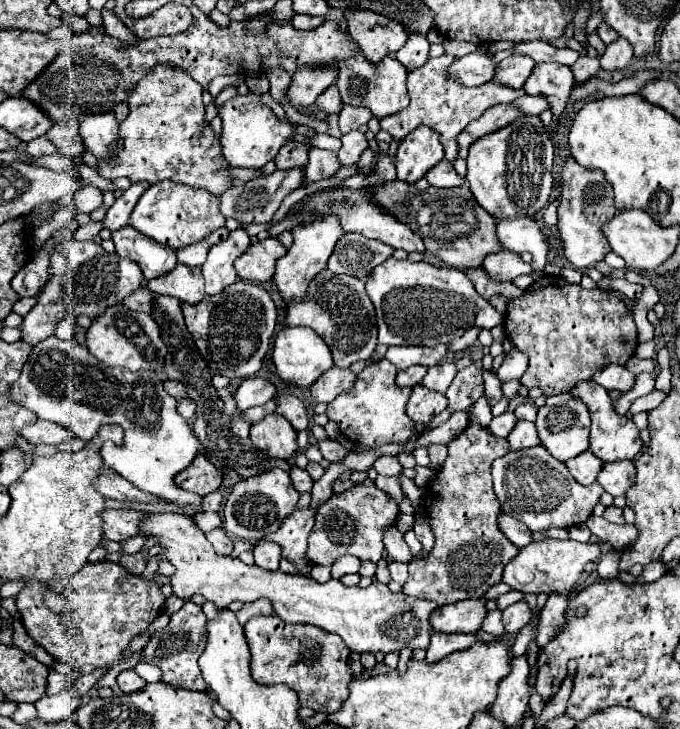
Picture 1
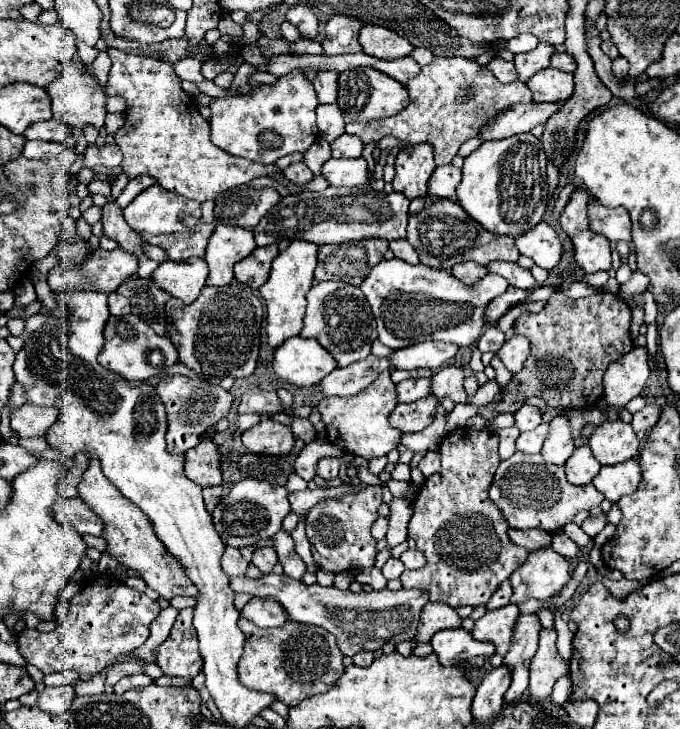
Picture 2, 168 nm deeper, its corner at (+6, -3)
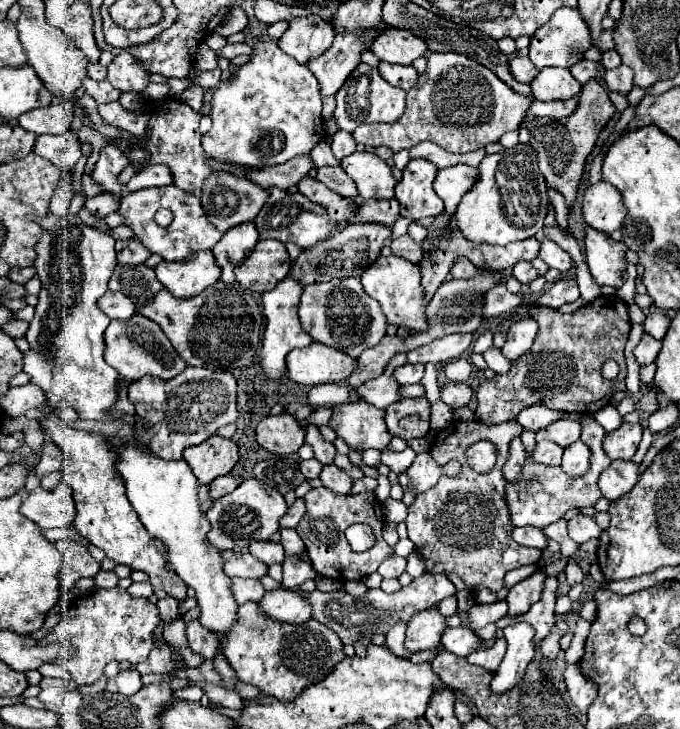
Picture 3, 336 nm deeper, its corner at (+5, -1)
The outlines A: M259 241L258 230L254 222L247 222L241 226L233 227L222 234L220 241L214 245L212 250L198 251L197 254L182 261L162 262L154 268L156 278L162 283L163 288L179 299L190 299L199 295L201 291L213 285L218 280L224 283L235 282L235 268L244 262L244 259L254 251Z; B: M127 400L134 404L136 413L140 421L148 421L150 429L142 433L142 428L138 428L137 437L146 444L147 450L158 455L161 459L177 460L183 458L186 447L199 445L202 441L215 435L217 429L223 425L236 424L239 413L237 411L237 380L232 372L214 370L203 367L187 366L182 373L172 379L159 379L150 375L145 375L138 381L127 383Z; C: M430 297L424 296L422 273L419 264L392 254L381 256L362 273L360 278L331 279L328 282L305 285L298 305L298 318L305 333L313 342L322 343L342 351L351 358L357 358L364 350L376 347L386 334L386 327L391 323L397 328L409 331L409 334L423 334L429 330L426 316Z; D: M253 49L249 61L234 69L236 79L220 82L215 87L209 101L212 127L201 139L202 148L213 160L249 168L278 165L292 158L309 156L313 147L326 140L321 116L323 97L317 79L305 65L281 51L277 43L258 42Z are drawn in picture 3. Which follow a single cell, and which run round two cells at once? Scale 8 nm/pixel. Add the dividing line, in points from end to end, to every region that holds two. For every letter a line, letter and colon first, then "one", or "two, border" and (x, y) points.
A: two, border (212, 250), (211, 253), (220, 269), (220, 279)
B: one
C: two, border (359, 278), (363, 290), (378, 303), (383, 316), (389, 323)
D: one

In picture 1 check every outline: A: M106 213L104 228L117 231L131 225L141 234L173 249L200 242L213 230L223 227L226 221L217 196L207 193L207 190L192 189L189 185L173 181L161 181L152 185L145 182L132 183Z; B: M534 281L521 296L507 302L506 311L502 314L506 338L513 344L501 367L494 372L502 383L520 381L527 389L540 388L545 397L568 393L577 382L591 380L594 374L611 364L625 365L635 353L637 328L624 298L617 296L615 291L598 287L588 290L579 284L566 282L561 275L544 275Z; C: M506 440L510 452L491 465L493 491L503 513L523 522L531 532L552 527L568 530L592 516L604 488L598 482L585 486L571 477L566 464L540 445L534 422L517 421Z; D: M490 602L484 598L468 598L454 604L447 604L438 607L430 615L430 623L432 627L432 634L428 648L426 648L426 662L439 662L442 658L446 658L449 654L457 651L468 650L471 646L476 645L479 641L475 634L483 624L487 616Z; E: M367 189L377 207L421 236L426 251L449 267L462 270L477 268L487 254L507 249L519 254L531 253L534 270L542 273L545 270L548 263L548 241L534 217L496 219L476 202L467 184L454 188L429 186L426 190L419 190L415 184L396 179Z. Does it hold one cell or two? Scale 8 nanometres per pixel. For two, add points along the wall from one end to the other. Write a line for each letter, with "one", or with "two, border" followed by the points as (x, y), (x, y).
A: two, border (149, 185), (138, 197), (134, 208), (130, 212), (129, 224)
B: two, border (513, 348), (521, 351), (527, 358), (527, 367), (520, 377), (520, 381)
C: two, border (539, 445), (524, 448), (510, 451)
D: two, border (432, 631), (453, 633), (474, 634)
E: two, border (496, 219), (494, 233), (502, 248)

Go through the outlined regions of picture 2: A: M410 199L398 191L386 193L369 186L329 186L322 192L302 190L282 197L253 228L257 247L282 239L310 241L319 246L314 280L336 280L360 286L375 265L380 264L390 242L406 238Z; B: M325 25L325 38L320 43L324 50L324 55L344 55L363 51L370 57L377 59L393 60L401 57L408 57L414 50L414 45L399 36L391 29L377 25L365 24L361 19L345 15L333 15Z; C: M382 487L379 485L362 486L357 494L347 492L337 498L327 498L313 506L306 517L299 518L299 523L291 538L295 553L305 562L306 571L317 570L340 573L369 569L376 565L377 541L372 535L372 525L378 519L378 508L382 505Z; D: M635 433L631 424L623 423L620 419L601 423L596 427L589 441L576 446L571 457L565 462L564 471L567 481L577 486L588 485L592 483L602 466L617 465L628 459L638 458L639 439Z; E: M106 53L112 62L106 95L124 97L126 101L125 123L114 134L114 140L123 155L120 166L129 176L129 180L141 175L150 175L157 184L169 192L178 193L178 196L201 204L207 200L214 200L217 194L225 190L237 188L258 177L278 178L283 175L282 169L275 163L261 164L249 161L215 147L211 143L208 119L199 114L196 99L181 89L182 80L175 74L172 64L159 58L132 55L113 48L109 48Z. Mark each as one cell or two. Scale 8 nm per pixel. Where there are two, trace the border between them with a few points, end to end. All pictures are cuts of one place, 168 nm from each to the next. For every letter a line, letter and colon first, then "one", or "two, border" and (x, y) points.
A: two, border (389, 242), (385, 238), (372, 237), (327, 243), (319, 247)
B: two, border (366, 24), (357, 33), (357, 41), (362, 50)
C: two, border (306, 517), (305, 535), (310, 545), (311, 556), (319, 569)
D: two, border (587, 443), (594, 458), (601, 466)
E: one

